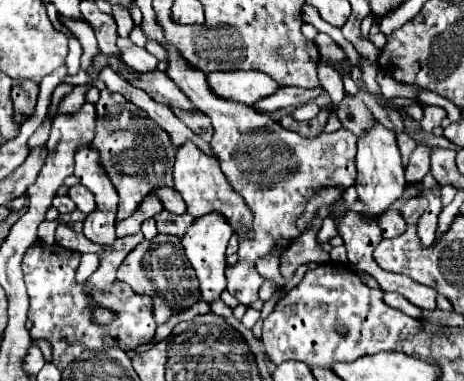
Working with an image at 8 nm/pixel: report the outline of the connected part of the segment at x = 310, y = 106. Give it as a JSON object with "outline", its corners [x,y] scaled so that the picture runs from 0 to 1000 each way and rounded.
{"outline":[[[662,270],[662,276],[649,276],[649,281],[631,286],[627,307],[636,318],[662,318],[662,312],[675,312],[683,297],[688,297],[688,281],[679,270]]]}

